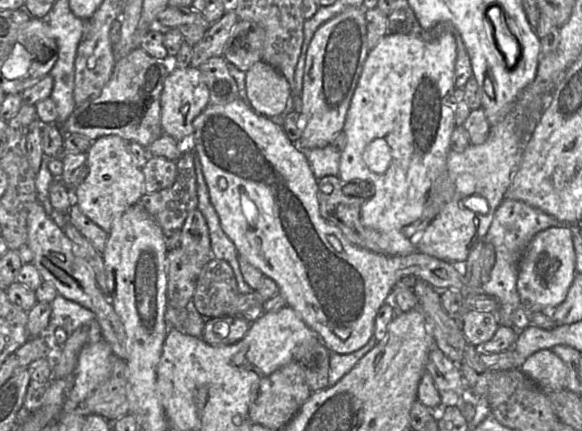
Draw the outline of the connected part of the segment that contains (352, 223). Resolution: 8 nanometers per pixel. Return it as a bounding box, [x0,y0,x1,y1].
[318,176,388,254]

